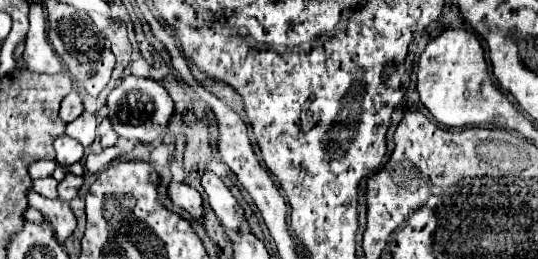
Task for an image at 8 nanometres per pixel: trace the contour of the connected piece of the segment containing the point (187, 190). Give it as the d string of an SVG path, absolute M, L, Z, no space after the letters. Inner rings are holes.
M171 181L169 187L167 187L167 195L169 195L169 199L171 199L177 207L189 211L191 217L195 217L195 219L201 219L201 217L203 217L201 195L199 195L193 187L189 187L187 183Z

